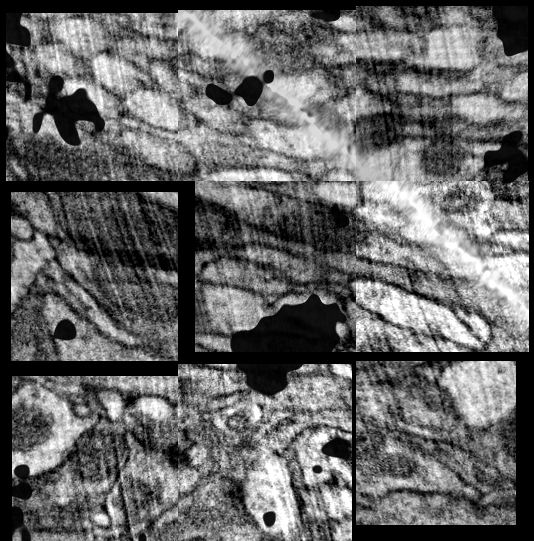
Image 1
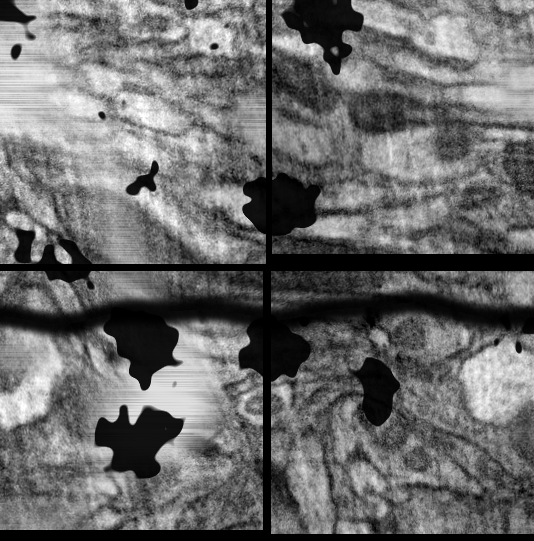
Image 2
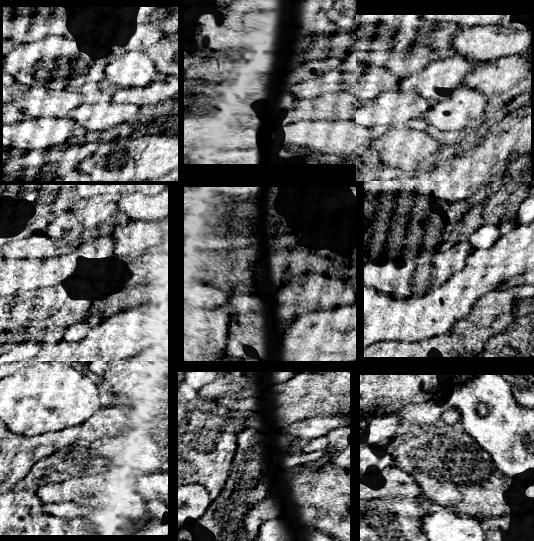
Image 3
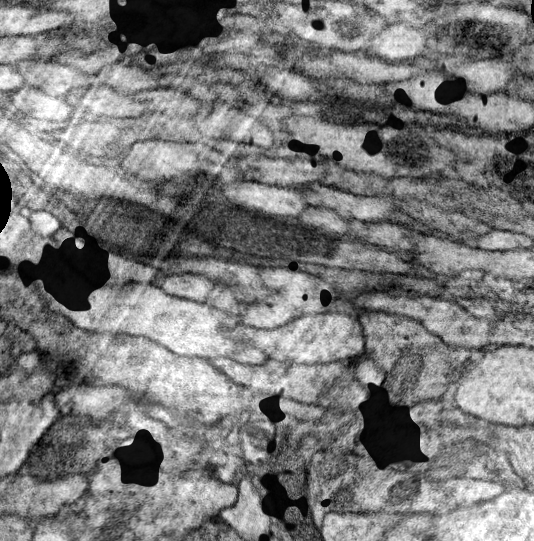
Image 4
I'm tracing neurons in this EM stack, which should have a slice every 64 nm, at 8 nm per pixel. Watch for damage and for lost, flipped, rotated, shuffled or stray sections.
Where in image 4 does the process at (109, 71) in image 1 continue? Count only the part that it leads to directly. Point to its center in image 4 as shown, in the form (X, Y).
(56, 80)

